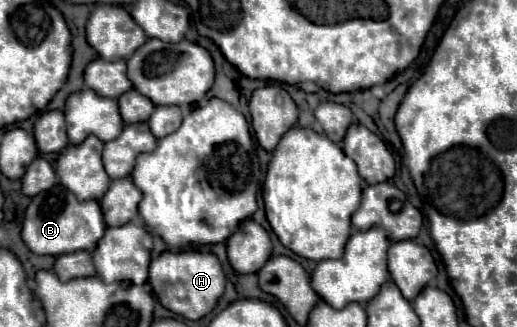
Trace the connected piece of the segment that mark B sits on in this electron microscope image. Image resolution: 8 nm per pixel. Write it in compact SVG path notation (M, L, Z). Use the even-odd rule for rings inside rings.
M54 185L48 191L32 197L32 203L26 209L22 239L30 251L36 255L62 255L74 251L94 251L98 239L102 237L106 223L102 221L102 211L98 201L78 201L74 193L70 193L62 185Z

